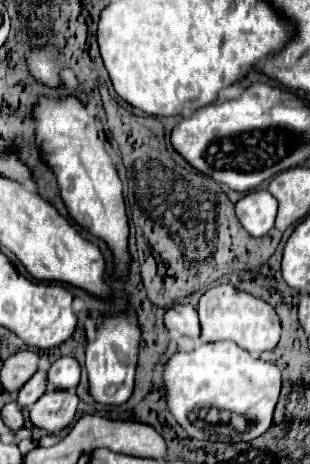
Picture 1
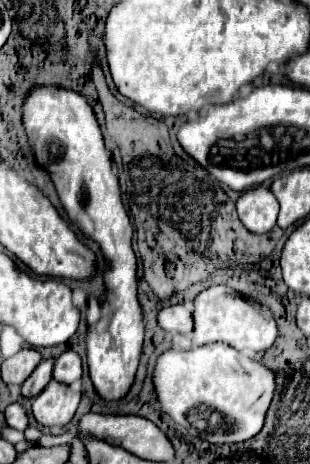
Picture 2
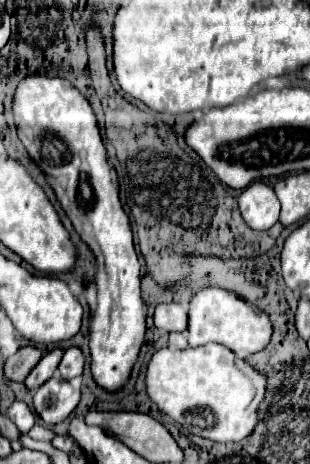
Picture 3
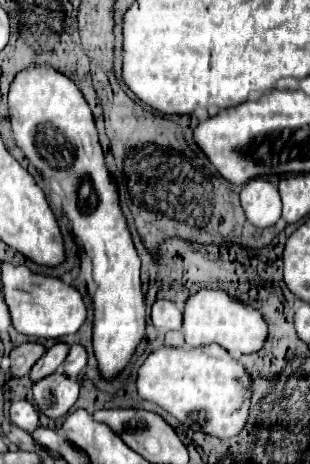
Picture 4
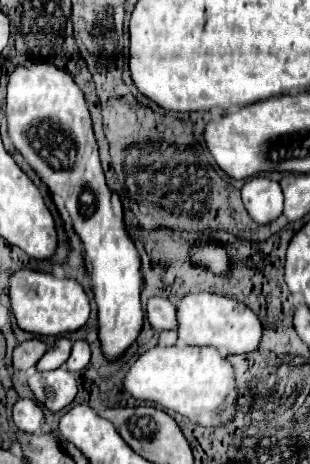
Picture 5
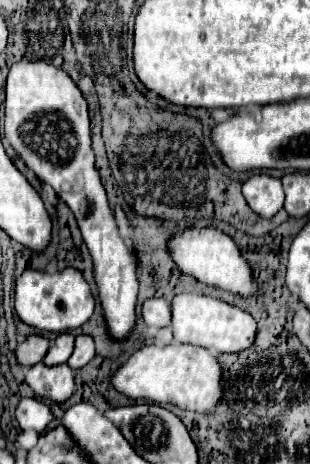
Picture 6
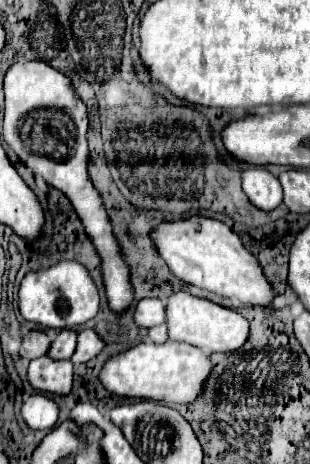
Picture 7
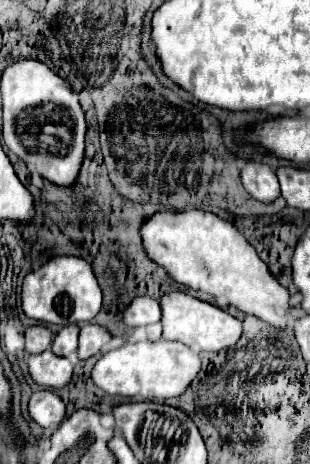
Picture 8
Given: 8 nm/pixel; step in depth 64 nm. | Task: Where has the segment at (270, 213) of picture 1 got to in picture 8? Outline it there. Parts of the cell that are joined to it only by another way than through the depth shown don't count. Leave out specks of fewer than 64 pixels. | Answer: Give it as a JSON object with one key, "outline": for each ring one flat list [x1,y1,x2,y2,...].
{"outline":[[246,164,242,168,242,184,260,202,272,202,280,196,278,178,268,164]]}

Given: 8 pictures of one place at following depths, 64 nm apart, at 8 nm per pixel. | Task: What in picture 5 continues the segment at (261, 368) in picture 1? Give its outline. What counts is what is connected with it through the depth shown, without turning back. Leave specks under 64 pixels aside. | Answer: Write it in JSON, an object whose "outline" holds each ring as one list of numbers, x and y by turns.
{"outline":[[154,346,140,354,124,376,124,388,136,400,156,402,160,408,180,412,202,426,220,426,232,420,230,408,236,400,232,366,216,348,198,346]]}

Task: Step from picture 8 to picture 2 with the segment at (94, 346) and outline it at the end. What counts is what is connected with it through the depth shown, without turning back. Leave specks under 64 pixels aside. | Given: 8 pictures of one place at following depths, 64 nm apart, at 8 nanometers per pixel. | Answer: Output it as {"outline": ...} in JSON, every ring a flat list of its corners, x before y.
{"outline":[[74,350,62,352,54,362,54,378,64,382,64,384,72,384,80,376,82,376,82,360,80,360,80,356]]}

